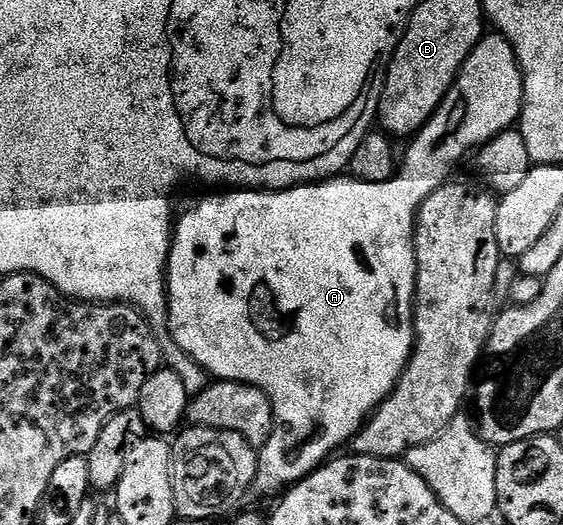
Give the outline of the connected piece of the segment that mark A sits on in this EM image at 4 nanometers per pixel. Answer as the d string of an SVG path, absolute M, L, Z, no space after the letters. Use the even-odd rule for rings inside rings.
M485 35L477 43L477 47L469 55L469 59L464 63L462 72L459 73L459 78L456 81L454 88L447 93L446 100L443 101L438 112L434 114L423 125L418 133L410 138L409 144L411 146L407 149L407 158L402 158L401 164L398 166L397 175L389 178L385 183L369 183L368 181L356 181L350 175L340 175L334 179L328 179L318 183L309 185L295 185L292 189L281 189L278 191L260 191L257 189L245 189L242 191L223 191L220 197L203 197L196 203L192 209L187 209L183 214L178 214L177 220L173 225L173 236L171 239L171 253L167 257L167 333L175 340L175 345L181 351L185 351L189 356L196 361L197 364L205 370L212 378L221 381L240 381L246 385L252 385L260 389L263 394L271 400L273 407L273 415L275 416L275 426L269 435L269 439L265 443L263 449L258 450L257 456L259 462L257 463L257 471L255 472L256 490L260 489L263 493L275 493L279 495L284 492L288 487L295 484L297 481L302 481L310 473L315 472L320 465L324 464L336 451L348 444L351 438L367 424L368 417L378 409L380 403L391 394L395 389L395 384L401 379L401 375L405 371L407 362L411 360L411 351L415 347L415 214L419 212L422 207L423 201L429 199L429 195L433 195L433 191L437 191L442 185L448 184L452 180L451 172L466 159L467 156L474 154L483 146L490 143L499 133L510 130L512 126L518 122L519 118L523 116L523 70L519 67L519 60L515 54L515 48L507 41L507 38L502 35Z

